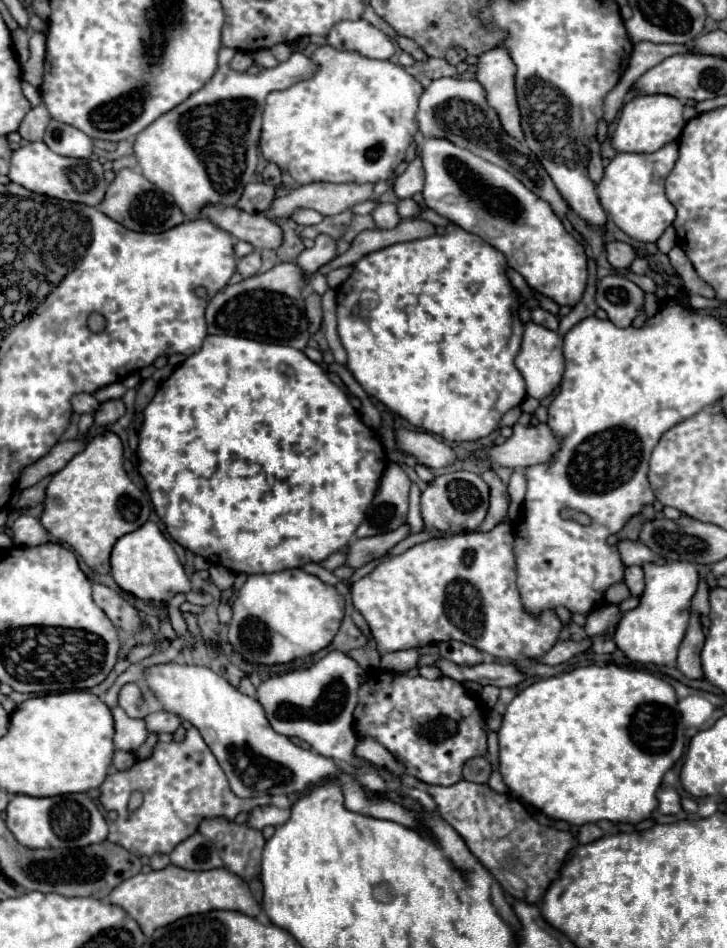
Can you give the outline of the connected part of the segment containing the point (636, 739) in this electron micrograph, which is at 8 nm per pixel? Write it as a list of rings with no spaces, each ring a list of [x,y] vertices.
[[[615,664],[603,666],[589,665],[578,667],[570,672],[564,672],[553,678],[537,680],[531,686],[527,686],[523,692],[519,692],[511,704],[507,706],[503,714],[503,724],[497,732],[499,736],[499,770],[505,780],[505,784],[511,788],[515,796],[523,796],[525,802],[531,806],[543,810],[547,816],[555,820],[565,820],[569,824],[581,826],[587,822],[599,822],[599,820],[611,820],[611,822],[629,822],[637,824],[643,818],[649,818],[651,812],[657,808],[657,788],[665,776],[665,772],[681,758],[681,750],[675,750],[675,736],[677,736],[677,726],[679,726],[679,712],[677,712],[677,696],[671,684],[665,680],[641,672],[641,670],[627,670]]]

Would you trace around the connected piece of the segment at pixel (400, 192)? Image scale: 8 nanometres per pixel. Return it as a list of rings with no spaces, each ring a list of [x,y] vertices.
[[[415,158],[407,170],[395,180],[393,190],[399,200],[413,198],[417,192],[423,192],[423,166],[419,164],[419,158]]]

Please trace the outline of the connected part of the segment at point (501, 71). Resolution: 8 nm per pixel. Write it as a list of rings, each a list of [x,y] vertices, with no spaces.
[[[493,48],[489,52],[483,52],[477,58],[477,82],[485,88],[487,104],[497,112],[503,130],[515,138],[523,140],[523,132],[519,128],[519,108],[515,108],[515,64],[511,64],[511,58],[503,48]]]

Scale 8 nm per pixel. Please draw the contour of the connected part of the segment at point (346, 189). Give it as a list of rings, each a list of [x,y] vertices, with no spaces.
[[[315,182],[299,186],[285,198],[275,198],[271,216],[289,216],[295,208],[311,208],[323,216],[335,216],[373,196],[373,184]]]

